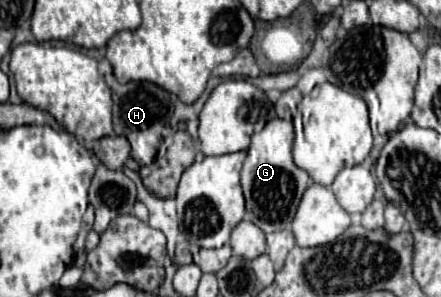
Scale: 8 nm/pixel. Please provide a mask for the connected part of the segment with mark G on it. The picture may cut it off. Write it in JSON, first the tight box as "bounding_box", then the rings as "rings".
{"bounding_box":[241,117,309,233],"rings":[[[275,117],[263,127],[263,131],[251,137],[251,145],[247,149],[247,159],[241,169],[241,187],[247,203],[245,219],[255,223],[263,233],[291,227],[291,219],[295,217],[299,199],[309,185],[309,175],[293,163],[293,139],[293,123]]]}

